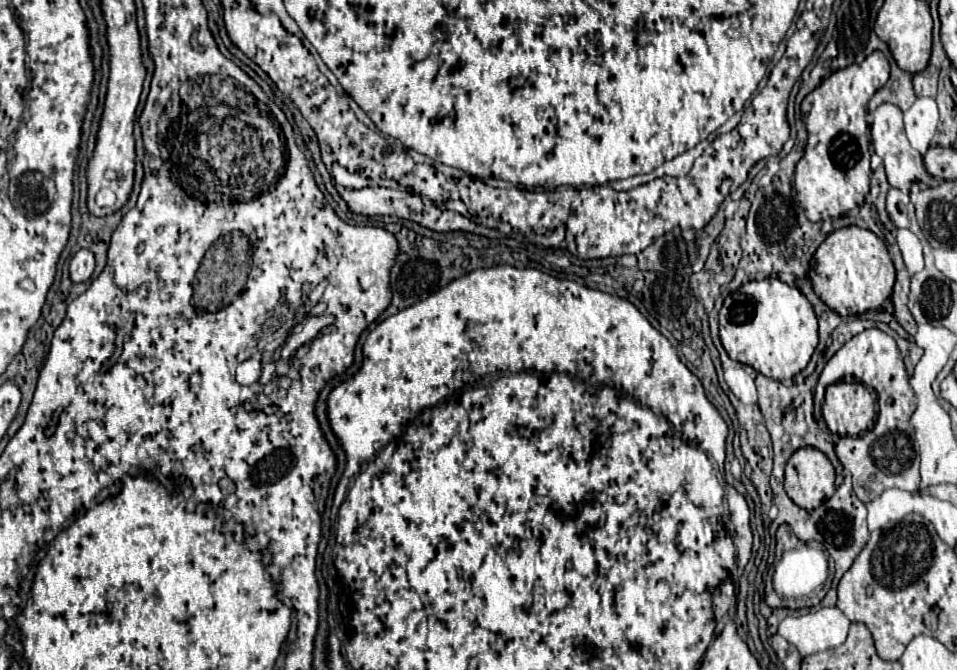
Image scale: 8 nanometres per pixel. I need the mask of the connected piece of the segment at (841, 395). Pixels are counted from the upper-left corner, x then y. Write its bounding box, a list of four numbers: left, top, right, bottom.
[822,380,876,436]

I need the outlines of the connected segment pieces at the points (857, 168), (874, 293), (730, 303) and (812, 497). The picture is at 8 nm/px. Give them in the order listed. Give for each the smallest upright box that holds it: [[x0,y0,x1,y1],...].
[[794,50,890,222],[808,226,896,316],[720,276,818,380],[784,448,836,510]]

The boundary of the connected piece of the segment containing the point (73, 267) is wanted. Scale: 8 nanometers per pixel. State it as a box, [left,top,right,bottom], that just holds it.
[70,250,94,282]

